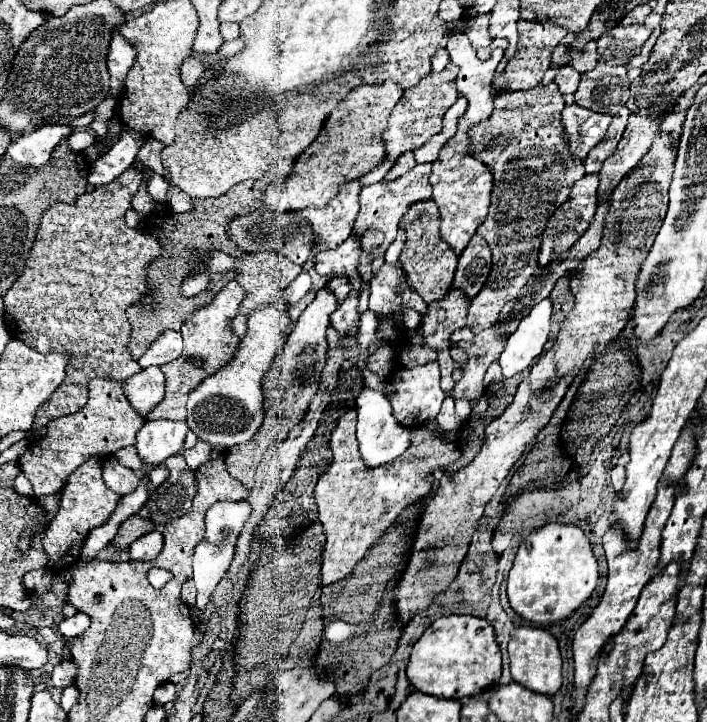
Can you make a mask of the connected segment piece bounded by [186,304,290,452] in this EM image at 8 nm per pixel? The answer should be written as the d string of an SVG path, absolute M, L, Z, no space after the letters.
M266 304L266 306L260 306L256 308L250 316L248 316L248 332L246 336L242 338L240 342L240 348L234 356L234 362L230 362L230 366L222 368L218 374L206 378L196 390L190 392L190 398L188 398L188 428L204 442L208 442L212 446L212 450L218 450L218 452L226 452L228 448L232 446L238 446L238 444L246 444L252 440L252 436L258 432L262 420L264 420L264 414L262 414L262 376L266 374L274 354L276 354L276 348L280 348L284 344L284 340L288 338L288 326L290 326L290 316L284 312L284 310L278 310L276 306L272 304Z

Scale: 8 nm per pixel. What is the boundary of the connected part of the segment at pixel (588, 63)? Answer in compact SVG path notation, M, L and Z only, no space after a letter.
M570 50L570 60L568 60L566 66L572 66L580 74L584 74L598 64L596 60L598 60L598 54L592 54L592 52L586 52L586 50Z

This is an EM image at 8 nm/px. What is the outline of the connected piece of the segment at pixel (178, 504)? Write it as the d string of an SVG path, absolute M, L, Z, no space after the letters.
M178 454L167 458L163 463L170 476L150 492L148 502L140 512L160 532L168 522L182 518L190 510L194 496L194 472L188 472L184 458Z

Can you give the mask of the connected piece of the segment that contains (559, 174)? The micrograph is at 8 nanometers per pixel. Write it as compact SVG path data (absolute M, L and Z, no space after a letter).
M540 82L530 90L494 94L492 116L470 128L470 156L484 162L494 176L490 212L478 228L492 248L492 270L484 288L468 304L466 326L472 332L494 326L504 304L516 298L536 272L540 236L548 218L566 202L572 184L586 174L584 164L572 160L562 138L562 108L564 96L556 82Z

